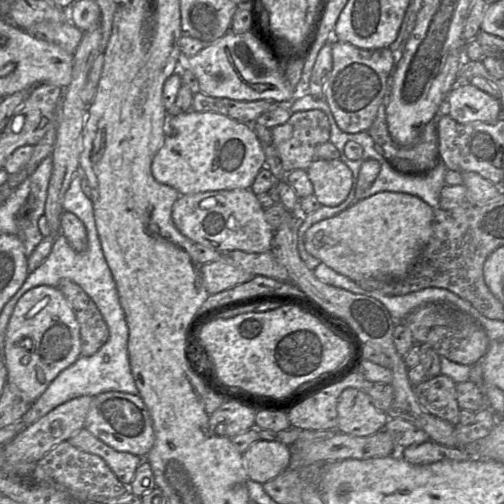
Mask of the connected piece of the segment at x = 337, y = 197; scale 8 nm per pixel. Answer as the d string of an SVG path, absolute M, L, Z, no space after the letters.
M339 159L314 160L306 169L313 186L313 195L327 207L341 204L352 187L352 172Z

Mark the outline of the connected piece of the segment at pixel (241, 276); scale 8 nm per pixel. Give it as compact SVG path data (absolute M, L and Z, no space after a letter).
M223 261L201 265L200 273L203 285L210 295L245 283L256 276Z

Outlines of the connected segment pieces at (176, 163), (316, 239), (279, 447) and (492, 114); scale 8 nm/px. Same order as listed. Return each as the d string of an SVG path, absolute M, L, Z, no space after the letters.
M189 110L167 119L164 140L153 157L151 172L157 182L187 195L250 189L264 166L263 149L249 124L217 113Z
M379 192L360 200L337 215L321 220L304 234L306 251L354 282L363 279L397 280L414 266L432 236L433 209L418 197L396 192Z
M259 439L249 445L243 453L248 478L258 483L265 483L289 467L289 446Z
M471 83L454 86L446 101L449 105L448 115L461 124L491 123L502 117L499 100Z

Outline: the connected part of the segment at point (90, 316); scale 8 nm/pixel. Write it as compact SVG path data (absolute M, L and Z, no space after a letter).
M62 279L57 288L72 308L80 329L81 356L91 356L108 340L109 331L94 301L75 282Z

